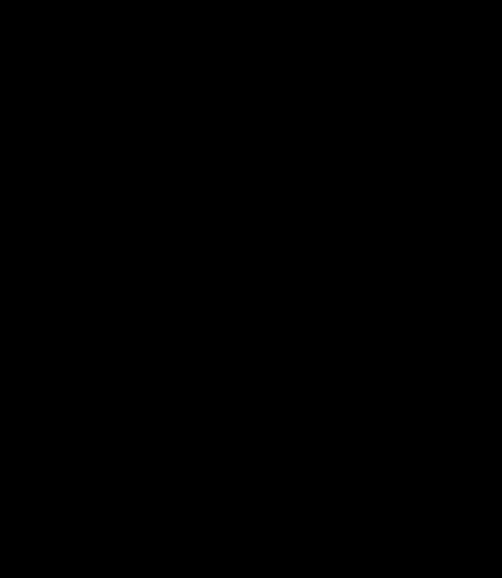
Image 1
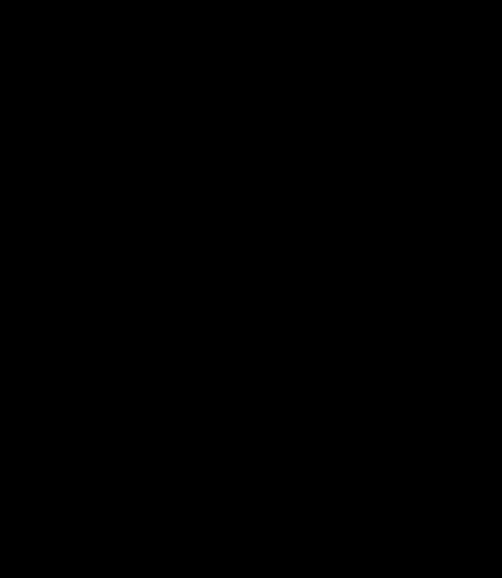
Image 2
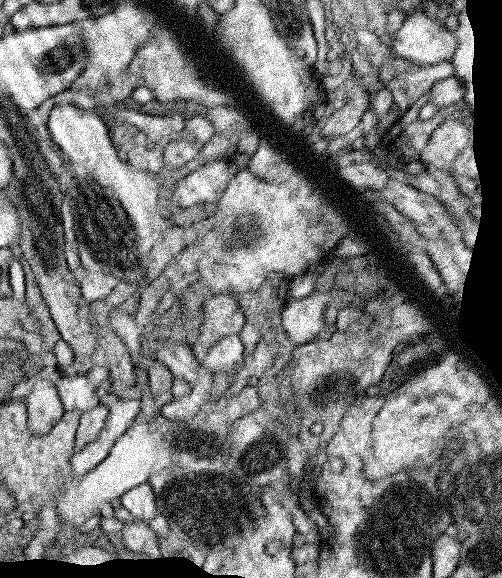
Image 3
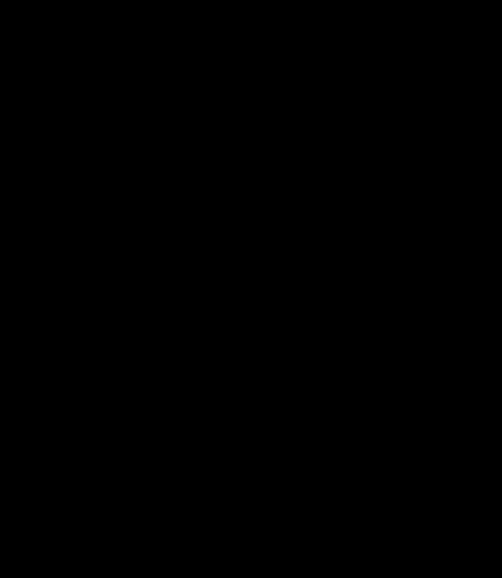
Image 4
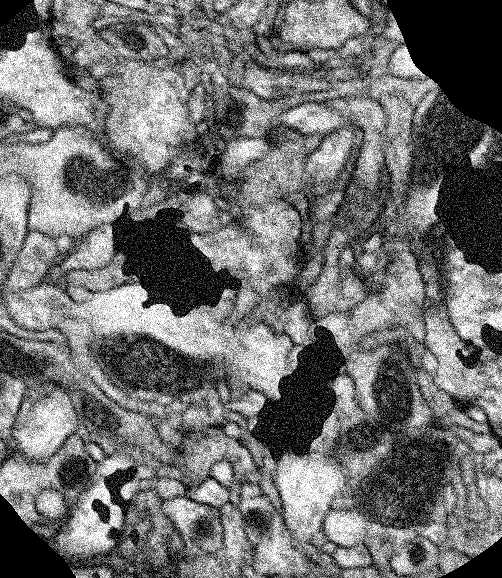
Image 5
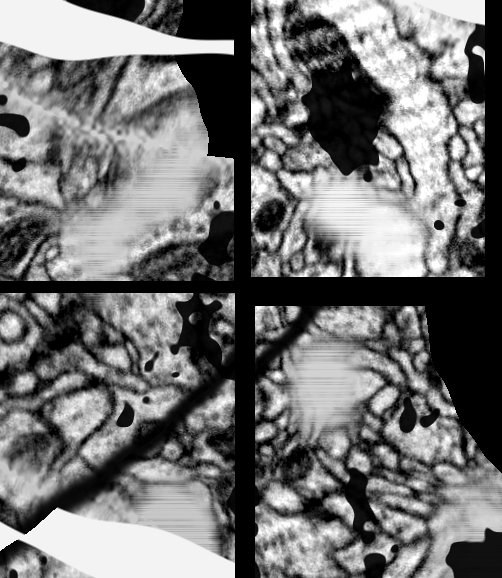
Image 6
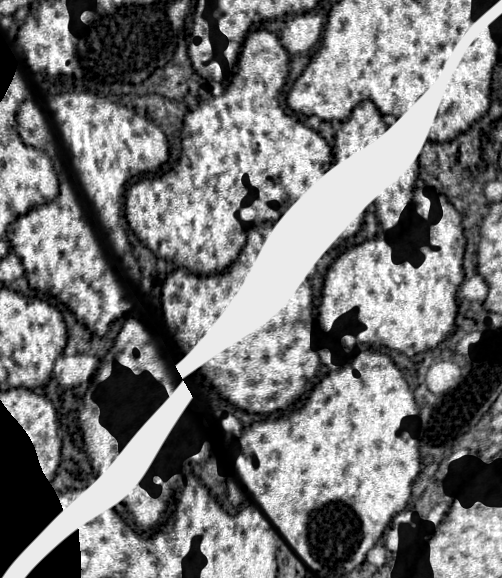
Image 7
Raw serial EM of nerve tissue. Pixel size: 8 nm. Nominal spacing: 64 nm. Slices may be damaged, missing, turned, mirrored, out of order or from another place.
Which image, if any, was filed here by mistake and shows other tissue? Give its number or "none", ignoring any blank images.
7

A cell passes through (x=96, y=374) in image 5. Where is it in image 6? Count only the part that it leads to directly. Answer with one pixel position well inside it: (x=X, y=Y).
(x=23, y=564)

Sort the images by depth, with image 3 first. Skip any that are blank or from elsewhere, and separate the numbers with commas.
3, 5, 6

